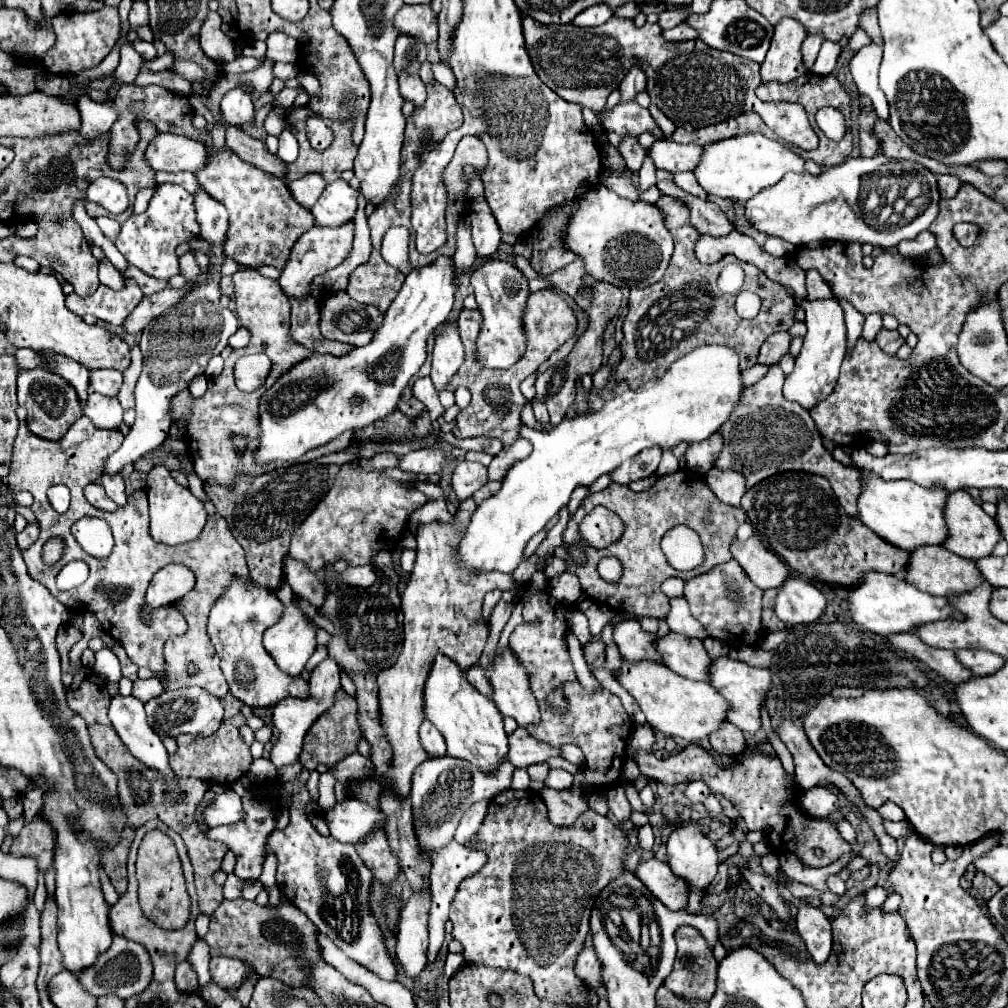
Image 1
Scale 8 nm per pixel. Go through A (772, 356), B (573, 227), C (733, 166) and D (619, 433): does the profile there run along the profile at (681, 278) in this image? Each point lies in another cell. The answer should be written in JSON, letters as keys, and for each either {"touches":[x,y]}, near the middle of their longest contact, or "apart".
{"A":{"touches":[767,339]},"B":{"touches":[672,252]},"C":"apart","D":{"touches":[691,351]}}

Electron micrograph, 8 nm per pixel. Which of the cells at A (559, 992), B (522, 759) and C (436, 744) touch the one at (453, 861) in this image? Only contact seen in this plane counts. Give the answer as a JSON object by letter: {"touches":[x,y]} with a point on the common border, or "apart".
{"A":{"touches":[468,877]},"B":"apart","C":"apart"}

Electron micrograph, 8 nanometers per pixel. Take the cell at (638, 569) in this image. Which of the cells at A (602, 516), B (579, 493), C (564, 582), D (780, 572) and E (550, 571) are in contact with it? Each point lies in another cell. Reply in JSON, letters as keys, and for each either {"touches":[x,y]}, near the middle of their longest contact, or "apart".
{"A":{"touches":[614,513]},"B":{"touches":[580,505]},"C":{"touches":[578,579]},"D":{"touches":[730,548]},"E":{"touches":[562,559]}}

